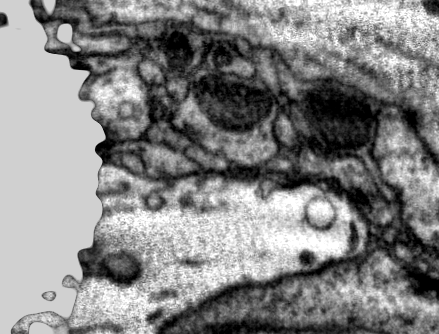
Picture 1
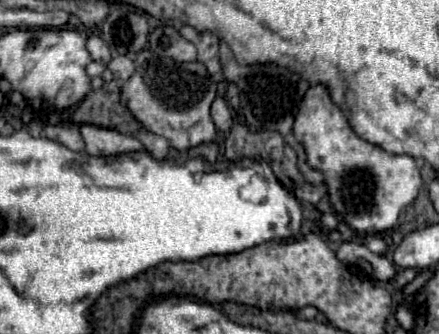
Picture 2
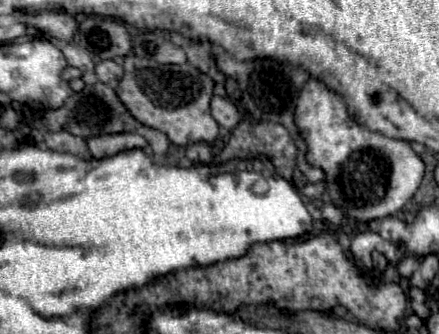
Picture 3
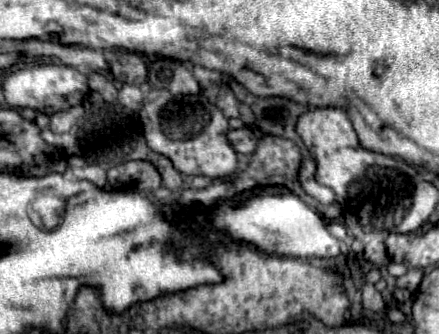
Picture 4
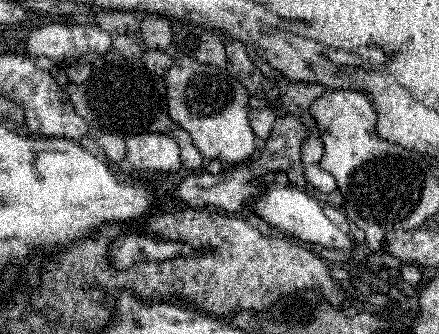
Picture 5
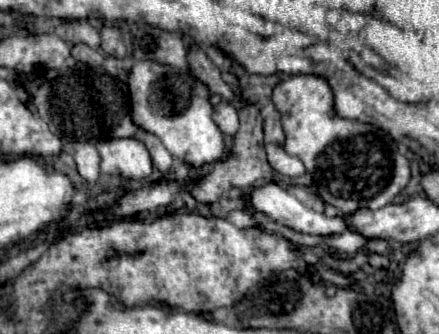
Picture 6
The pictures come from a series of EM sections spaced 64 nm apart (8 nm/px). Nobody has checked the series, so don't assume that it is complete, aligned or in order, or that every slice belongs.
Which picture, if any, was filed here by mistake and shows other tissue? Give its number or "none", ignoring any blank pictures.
none

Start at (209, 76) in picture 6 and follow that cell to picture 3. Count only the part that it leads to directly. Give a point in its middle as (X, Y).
(199, 53)

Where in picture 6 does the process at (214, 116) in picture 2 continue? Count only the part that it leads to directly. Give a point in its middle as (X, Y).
(226, 116)

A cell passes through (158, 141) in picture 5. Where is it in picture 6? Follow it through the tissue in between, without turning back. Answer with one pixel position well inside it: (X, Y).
(129, 159)

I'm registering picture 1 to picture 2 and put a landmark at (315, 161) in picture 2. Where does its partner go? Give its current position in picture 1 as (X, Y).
(386, 183)

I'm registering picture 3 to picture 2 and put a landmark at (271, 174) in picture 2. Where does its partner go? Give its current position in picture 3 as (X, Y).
(277, 170)

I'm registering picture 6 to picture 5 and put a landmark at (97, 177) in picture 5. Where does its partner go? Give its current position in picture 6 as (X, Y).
(67, 184)

